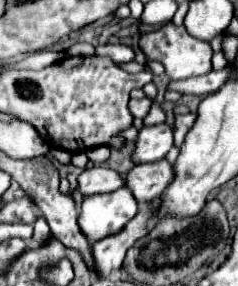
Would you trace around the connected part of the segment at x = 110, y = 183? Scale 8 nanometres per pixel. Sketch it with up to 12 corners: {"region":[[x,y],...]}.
{"region":[[101,166],[85,168],[79,178],[83,196],[113,192],[123,178]]}

